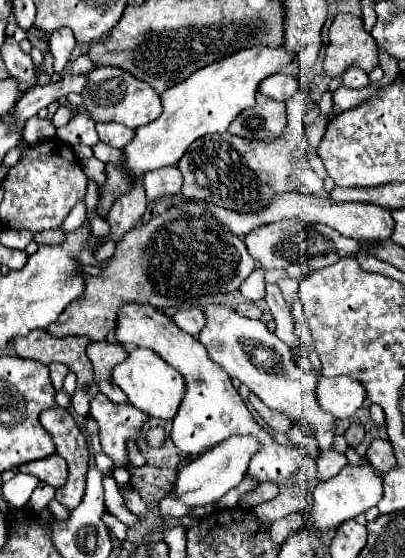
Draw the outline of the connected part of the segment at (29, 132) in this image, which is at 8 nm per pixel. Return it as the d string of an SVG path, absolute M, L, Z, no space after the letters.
M38 116L28 118L24 124L24 138L26 142L38 142L38 140L48 140L56 134L56 128L52 128L50 120L42 120Z

